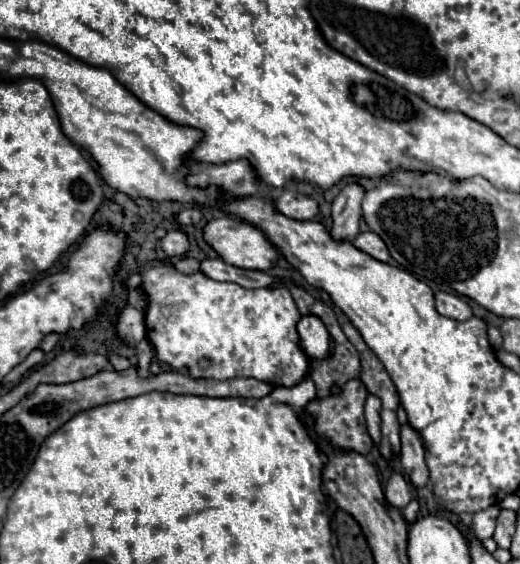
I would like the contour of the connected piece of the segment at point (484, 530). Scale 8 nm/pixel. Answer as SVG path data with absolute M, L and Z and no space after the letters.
M499 504L489 506L487 510L481 510L477 514L473 514L471 518L471 530L479 540L487 540L493 536L495 532L495 524L497 524L497 516L499 516Z

